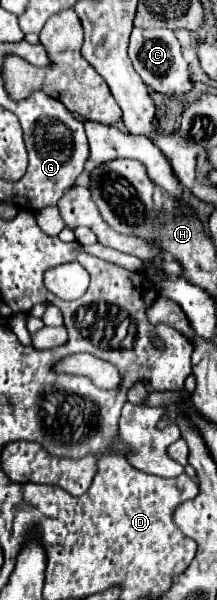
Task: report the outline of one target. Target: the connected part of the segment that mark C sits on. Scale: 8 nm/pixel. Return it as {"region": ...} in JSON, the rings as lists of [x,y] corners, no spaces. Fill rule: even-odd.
{"region":[[[135,27],[129,41],[129,57],[135,71],[153,91],[159,93],[185,93],[191,89],[191,77],[187,71],[187,61],[181,55],[179,41],[171,29],[139,29]]]}

